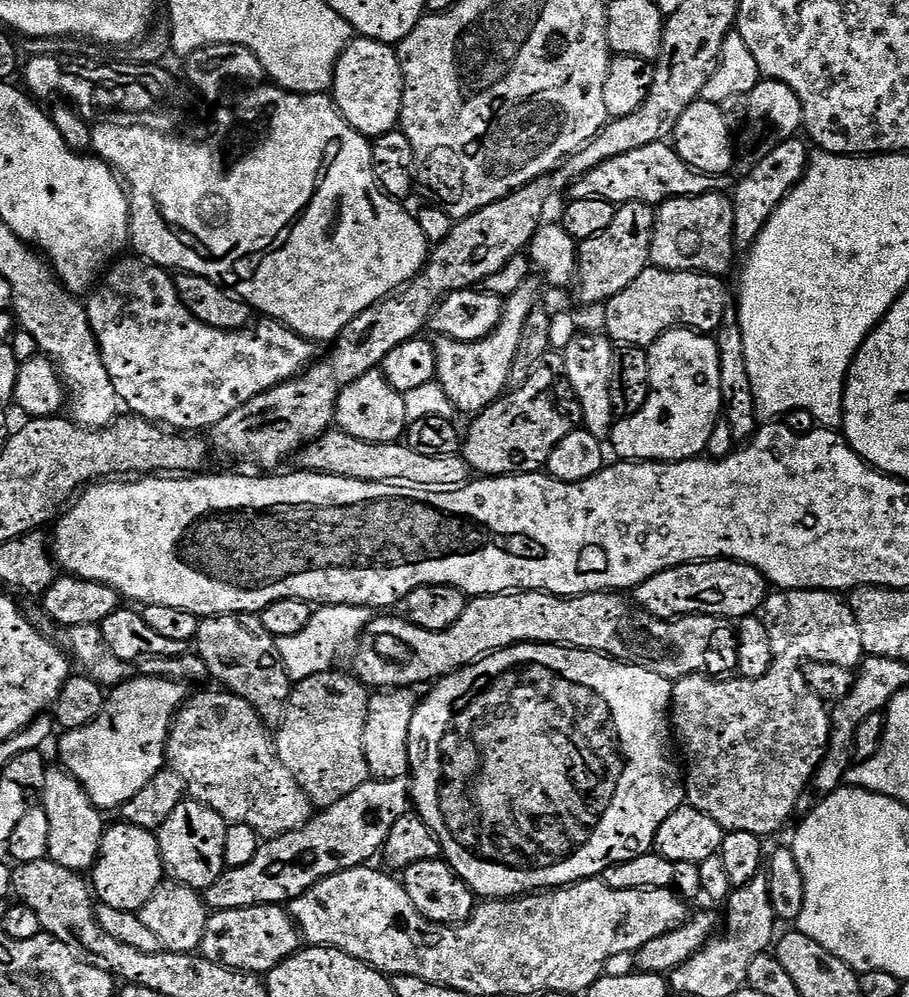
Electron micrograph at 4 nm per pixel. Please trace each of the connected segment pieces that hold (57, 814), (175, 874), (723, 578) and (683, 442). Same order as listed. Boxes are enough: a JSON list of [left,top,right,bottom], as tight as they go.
[[40,767,106,874],[158,798,229,890],[634,560,770,622],[610,328,724,462]]

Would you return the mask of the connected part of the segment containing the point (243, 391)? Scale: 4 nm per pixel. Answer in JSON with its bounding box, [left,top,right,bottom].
[86,258,313,434]

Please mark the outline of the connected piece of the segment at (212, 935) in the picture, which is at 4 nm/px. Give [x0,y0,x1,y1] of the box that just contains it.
[199,904,302,974]

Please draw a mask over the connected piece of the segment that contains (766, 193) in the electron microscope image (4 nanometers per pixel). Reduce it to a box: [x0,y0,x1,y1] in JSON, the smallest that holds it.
[730,138,810,249]

